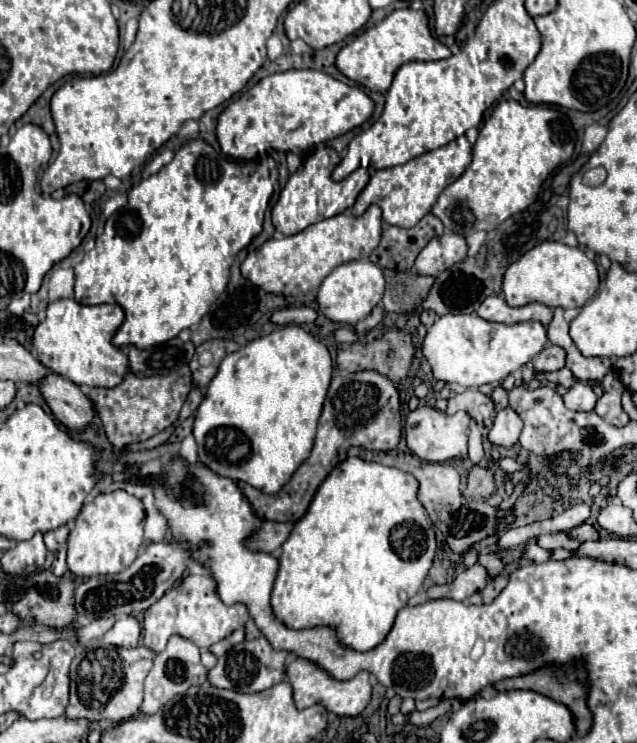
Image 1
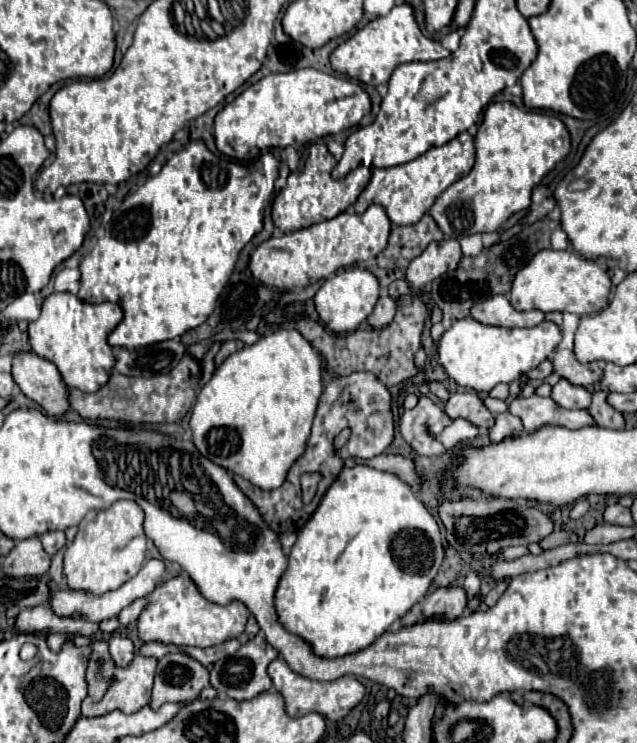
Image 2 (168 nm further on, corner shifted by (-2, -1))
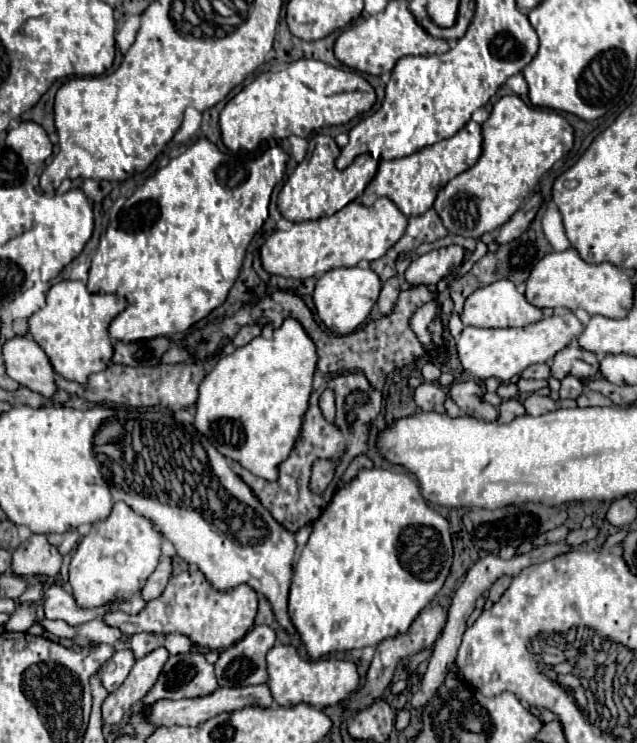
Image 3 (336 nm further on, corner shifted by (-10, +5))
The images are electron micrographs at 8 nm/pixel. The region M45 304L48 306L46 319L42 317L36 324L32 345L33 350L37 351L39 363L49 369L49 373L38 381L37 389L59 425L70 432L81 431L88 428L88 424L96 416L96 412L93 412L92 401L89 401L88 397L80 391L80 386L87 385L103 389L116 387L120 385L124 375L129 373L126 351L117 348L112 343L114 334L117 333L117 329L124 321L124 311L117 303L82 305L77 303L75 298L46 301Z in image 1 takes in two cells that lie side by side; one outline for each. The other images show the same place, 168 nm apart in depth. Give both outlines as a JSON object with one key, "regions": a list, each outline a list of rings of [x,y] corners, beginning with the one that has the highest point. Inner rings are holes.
{"regions":[[[[75,298],[46,301],[46,319],[40,318],[34,329],[32,345],[39,363],[49,372],[67,377],[75,385],[108,389],[120,385],[128,372],[126,351],[112,343],[124,321],[124,311],[117,303],[82,305]]],[[[49,372],[38,381],[37,389],[53,418],[70,432],[88,428],[88,424],[96,416],[92,401],[80,391],[80,386],[69,381],[67,377]]]]}

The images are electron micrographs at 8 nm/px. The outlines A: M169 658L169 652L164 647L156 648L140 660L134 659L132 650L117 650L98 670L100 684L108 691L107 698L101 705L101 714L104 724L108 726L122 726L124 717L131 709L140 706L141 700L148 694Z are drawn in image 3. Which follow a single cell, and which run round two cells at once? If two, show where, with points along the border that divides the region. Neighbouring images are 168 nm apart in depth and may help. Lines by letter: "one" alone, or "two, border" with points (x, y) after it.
A: two, border (136, 660), (120, 685), (108, 695)

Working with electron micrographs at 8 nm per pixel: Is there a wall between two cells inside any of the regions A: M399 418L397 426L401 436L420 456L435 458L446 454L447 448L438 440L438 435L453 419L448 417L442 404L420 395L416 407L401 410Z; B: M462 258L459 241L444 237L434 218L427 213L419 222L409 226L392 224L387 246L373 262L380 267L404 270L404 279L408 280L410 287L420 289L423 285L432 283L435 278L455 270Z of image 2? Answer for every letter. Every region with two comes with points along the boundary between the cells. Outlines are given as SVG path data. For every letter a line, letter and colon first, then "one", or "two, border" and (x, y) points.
A: one
B: two, border (445, 238), (440, 241), (432, 241), (404, 270)

